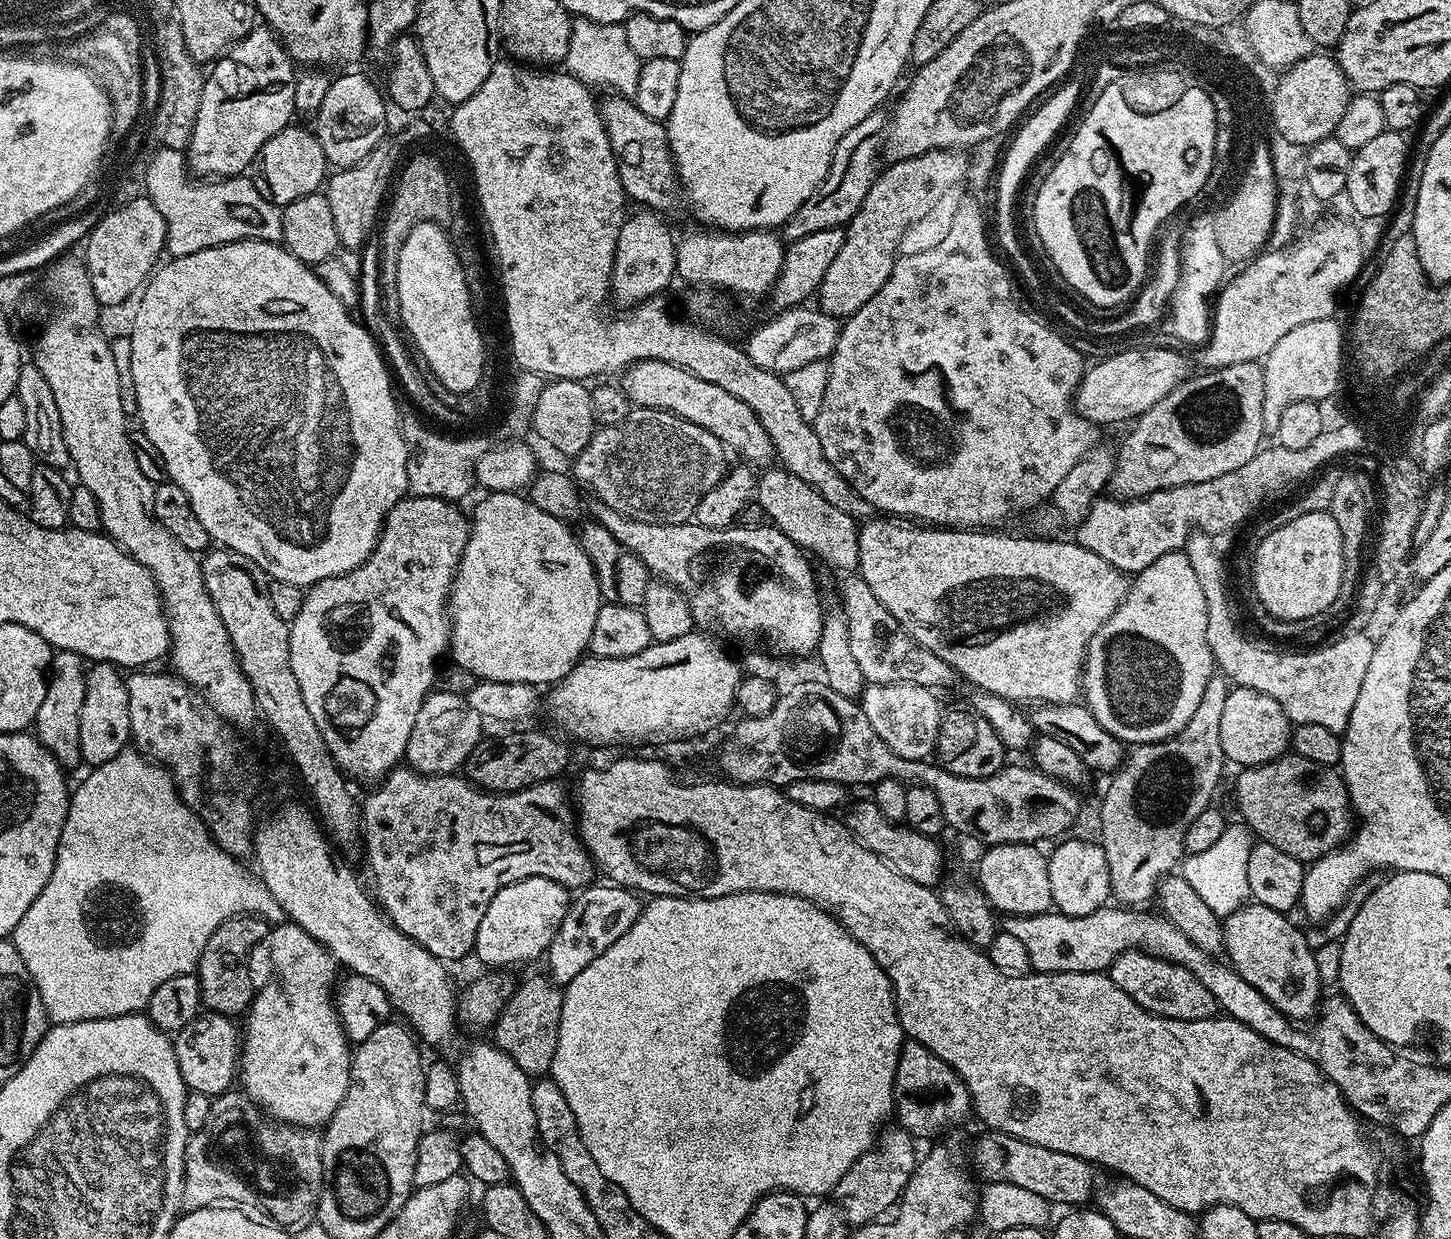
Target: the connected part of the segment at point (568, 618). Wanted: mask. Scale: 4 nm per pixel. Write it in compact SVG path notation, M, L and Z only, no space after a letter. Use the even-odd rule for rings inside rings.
M488 492L485 497L485 500L473 512L470 512L466 550L460 555L460 565L456 568L456 580L452 583L450 597L451 663L470 670L479 681L522 682L537 686L557 684L562 678L566 678L566 674L570 674L570 670L574 670L574 666L579 664L585 653L589 651L590 634L594 634L594 622L598 618L598 610L602 603L594 566L590 558L586 558L582 546L576 541L575 531L565 521L554 518L554 514L546 514L546 510L538 510L538 506L532 503L527 495L520 492Z

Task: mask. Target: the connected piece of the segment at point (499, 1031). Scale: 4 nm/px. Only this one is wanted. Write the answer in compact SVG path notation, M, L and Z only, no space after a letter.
M532 976L517 985L493 1027L496 1046L514 1058L515 1064L529 1077L538 1078L551 1071L557 1052L562 1000L563 991L549 977Z

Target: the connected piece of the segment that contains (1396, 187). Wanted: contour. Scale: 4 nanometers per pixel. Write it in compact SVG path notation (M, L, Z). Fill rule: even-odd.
M1384 131L1378 134L1371 142L1366 142L1366 146L1355 149L1350 162L1350 174L1346 174L1346 186L1344 192L1348 200L1352 203L1352 208L1360 216L1384 216L1397 207L1398 197L1401 194L1402 185L1405 182L1406 173L1410 161L1410 149L1406 141L1405 133Z

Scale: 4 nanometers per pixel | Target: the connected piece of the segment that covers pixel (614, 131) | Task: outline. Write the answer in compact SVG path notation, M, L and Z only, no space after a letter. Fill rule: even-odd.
M615 94L603 101L602 115L610 146L618 162L618 174L622 178L625 197L629 201L637 200L637 205L647 206L661 214L669 214L682 204L680 177L676 174L676 165L672 163L672 151L668 145L668 129L654 118L646 118L642 110L636 108L631 99Z

